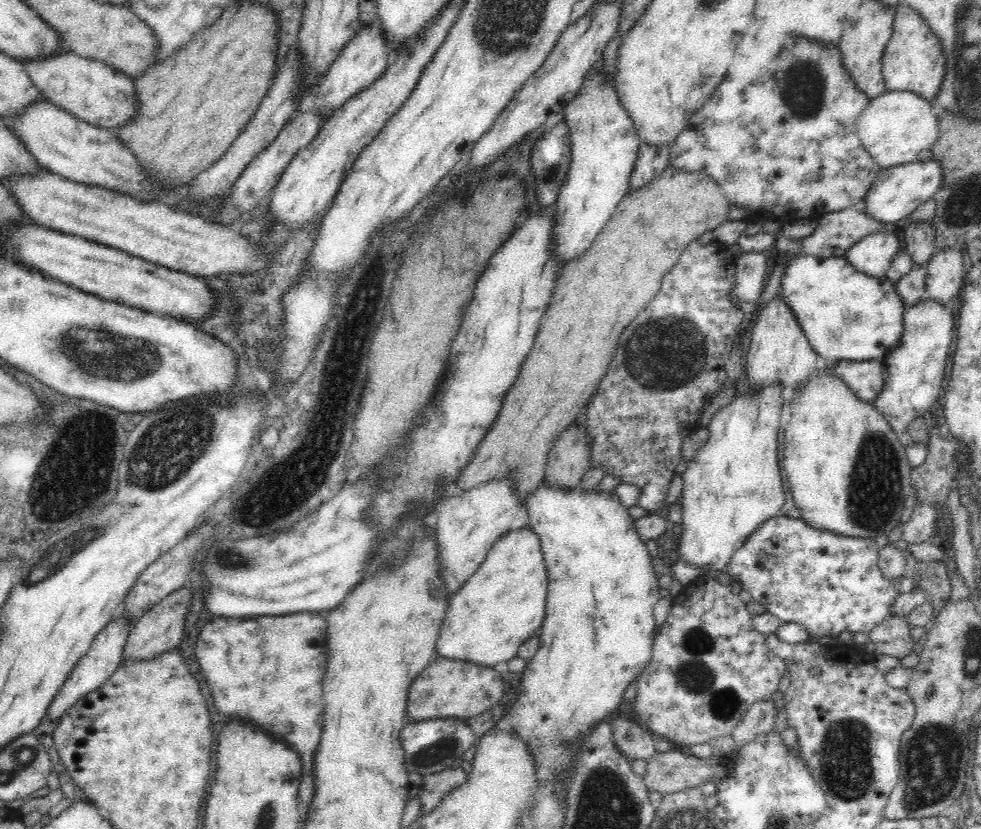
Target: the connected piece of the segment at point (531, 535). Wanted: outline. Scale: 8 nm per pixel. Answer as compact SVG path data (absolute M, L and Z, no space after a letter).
M522 526L522 528L516 528L516 530L508 530L504 536L499 536L498 540L488 548L488 552L486 552L486 556L484 556L484 560L482 560L482 564L480 564L478 570L449 598L449 605L444 614L444 620L437 638L437 643L435 644L435 650L440 656L453 658L454 660L470 660L470 662L482 664L482 666L494 667L498 662L506 662L506 660L514 658L517 656L518 649L525 640L541 632L546 612L548 585L549 578L539 536L529 526Z

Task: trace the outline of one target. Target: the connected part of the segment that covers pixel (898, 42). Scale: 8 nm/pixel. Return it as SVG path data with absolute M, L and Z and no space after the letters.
M901 3L894 10L892 36L882 54L881 71L886 90L914 92L931 102L942 84L946 66L944 53L940 51L940 41L918 12Z

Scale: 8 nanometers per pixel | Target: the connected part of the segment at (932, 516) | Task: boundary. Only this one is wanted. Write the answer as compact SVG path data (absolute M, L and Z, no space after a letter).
M928 503L914 507L910 520L901 524L900 544L906 547L907 544L920 544L928 541L933 534L934 520L936 520L936 509Z

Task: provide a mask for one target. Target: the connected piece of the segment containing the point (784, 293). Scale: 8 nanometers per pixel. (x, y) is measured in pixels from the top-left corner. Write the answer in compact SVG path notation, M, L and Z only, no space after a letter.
M794 256L782 272L777 296L786 301L811 348L826 362L883 360L902 334L905 308L896 293L896 287L886 278L879 279L856 271L843 256Z

